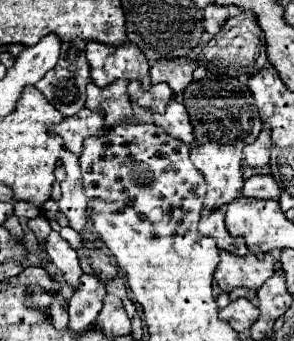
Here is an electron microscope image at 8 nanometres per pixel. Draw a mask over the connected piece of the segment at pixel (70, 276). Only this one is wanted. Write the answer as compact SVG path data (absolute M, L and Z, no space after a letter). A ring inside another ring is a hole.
M52 231L44 243L44 249L48 253L48 257L54 261L54 265L64 271L66 281L78 289L80 285L80 277L82 277L82 269L78 265L78 255L76 251L70 247L70 243L66 239L60 237L60 233Z

